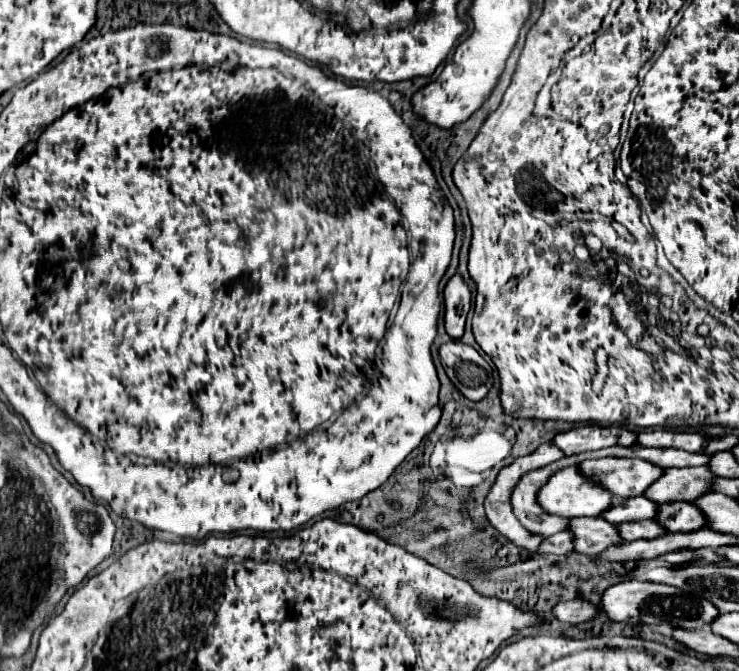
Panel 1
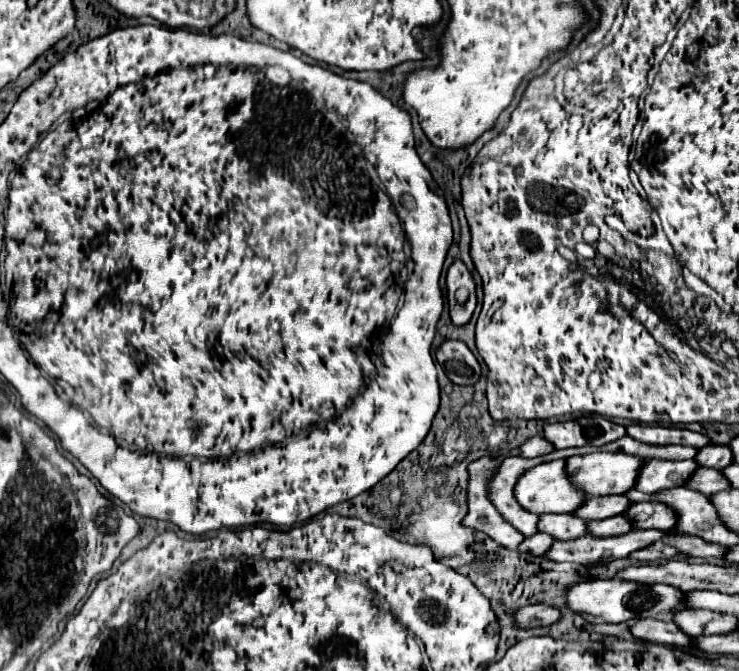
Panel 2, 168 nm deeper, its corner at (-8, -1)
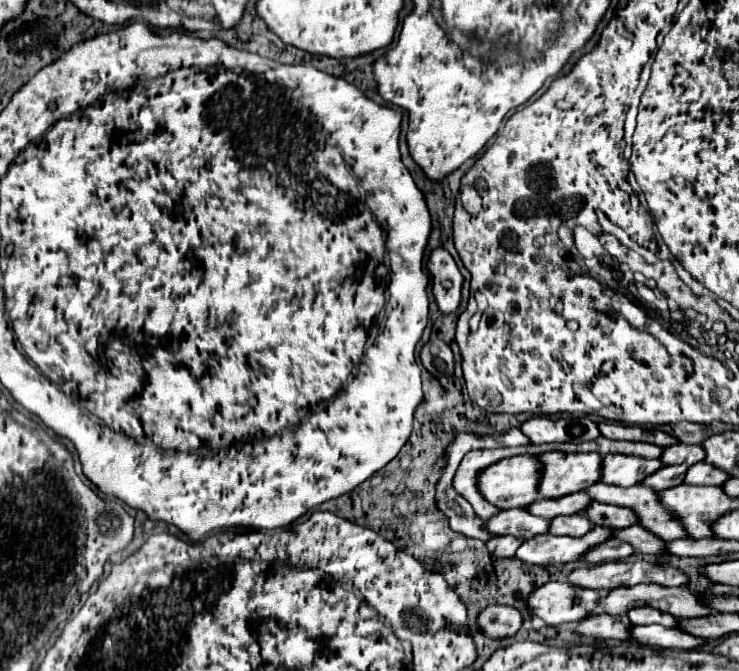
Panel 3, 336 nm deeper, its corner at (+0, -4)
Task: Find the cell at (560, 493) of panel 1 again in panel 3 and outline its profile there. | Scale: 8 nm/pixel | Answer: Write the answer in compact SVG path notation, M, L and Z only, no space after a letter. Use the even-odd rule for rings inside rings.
M516 455L516 457L508 457L502 459L498 463L492 463L488 467L484 467L478 477L478 491L482 493L482 497L492 503L498 509L514 509L514 507L526 507L528 503L534 503L538 499L536 495L536 487L538 487L538 471L540 471L540 463L536 463L536 457L532 455Z

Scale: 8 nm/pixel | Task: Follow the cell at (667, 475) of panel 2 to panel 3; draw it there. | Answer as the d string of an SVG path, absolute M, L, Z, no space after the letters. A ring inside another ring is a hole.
M606 455L602 457L602 475L600 481L608 485L620 485L620 487L632 487L644 479L644 475L650 475L652 471L664 467L660 459L640 459L632 455Z

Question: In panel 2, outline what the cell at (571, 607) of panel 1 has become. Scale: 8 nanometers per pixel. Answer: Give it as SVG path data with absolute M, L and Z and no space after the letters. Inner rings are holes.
M532 604L526 608L520 608L516 612L516 622L520 628L538 628L538 626L550 626L562 618L562 612L548 604Z

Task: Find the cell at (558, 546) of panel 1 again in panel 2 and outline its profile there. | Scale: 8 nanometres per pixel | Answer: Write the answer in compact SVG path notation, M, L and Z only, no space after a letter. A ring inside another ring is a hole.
M538 532L538 536L528 536L524 540L524 544L520 544L520 552L526 552L526 554L532 554L532 556L544 556L552 544L556 542L556 538L544 534L544 532Z

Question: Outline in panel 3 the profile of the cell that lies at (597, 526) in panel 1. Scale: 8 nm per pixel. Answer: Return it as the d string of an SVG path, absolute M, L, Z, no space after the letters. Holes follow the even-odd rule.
M508 509L492 515L482 529L492 535L512 535L516 539L530 539L538 533L548 533L548 519L528 515L526 509Z

